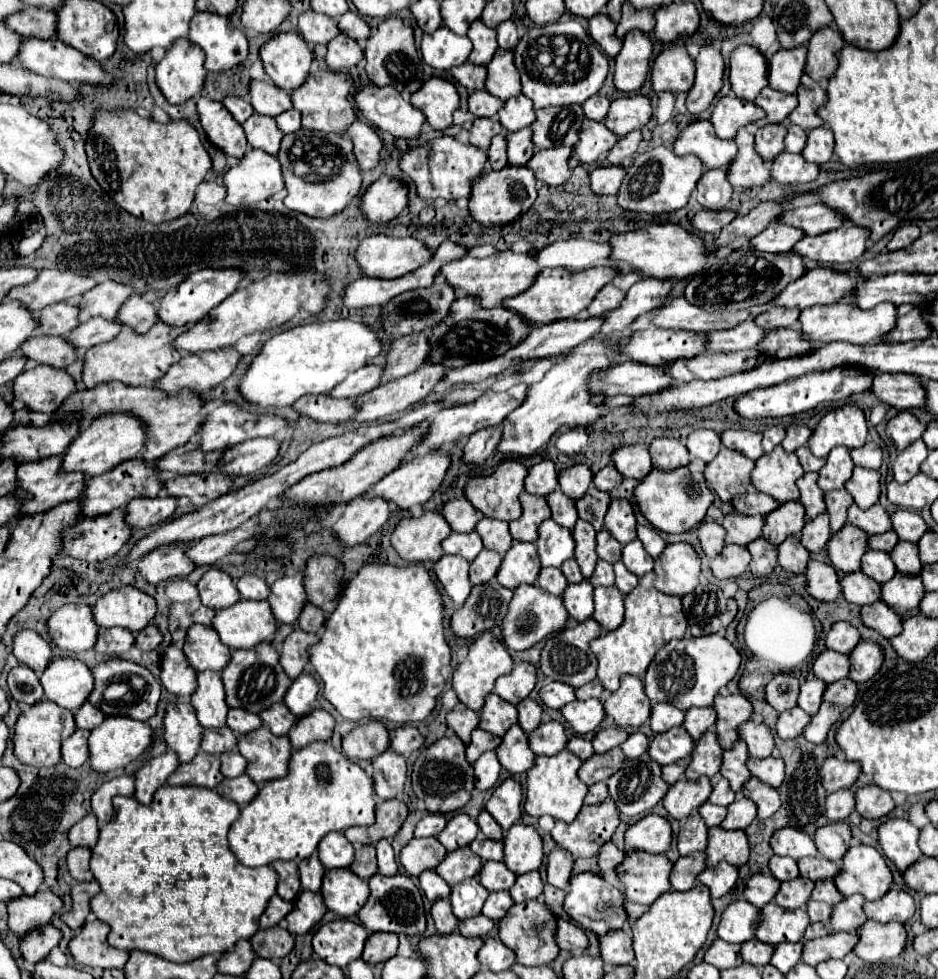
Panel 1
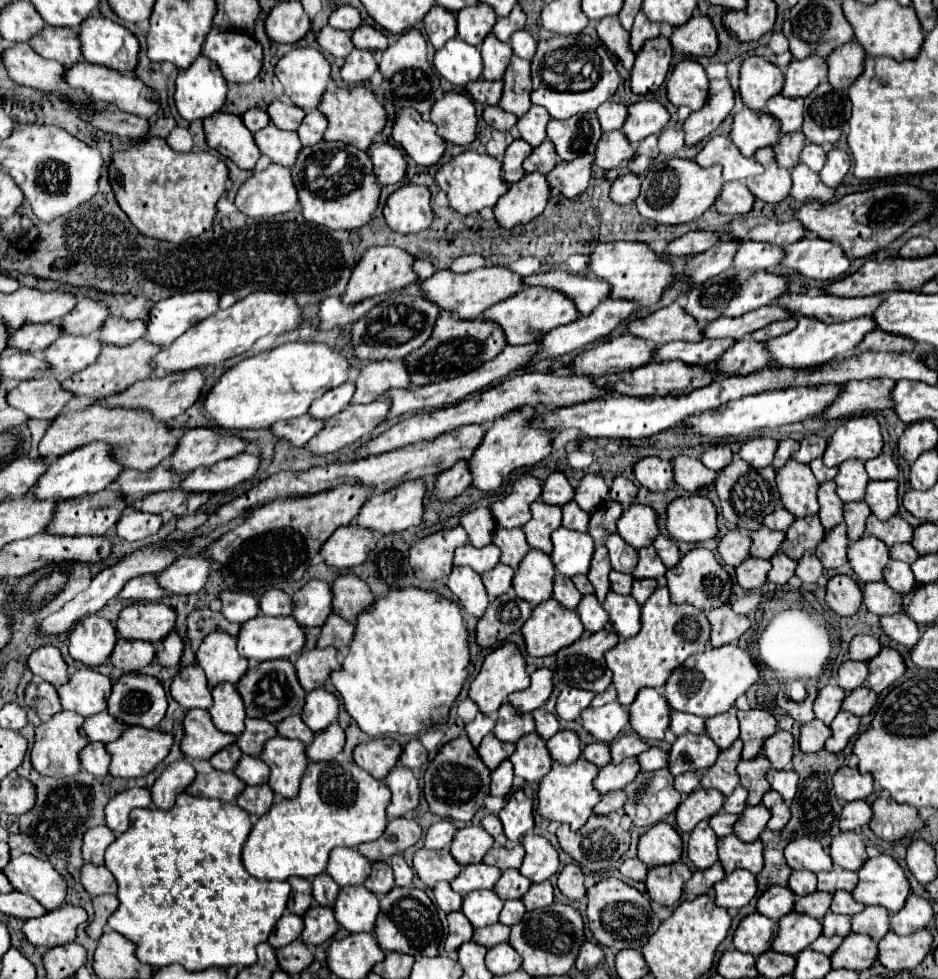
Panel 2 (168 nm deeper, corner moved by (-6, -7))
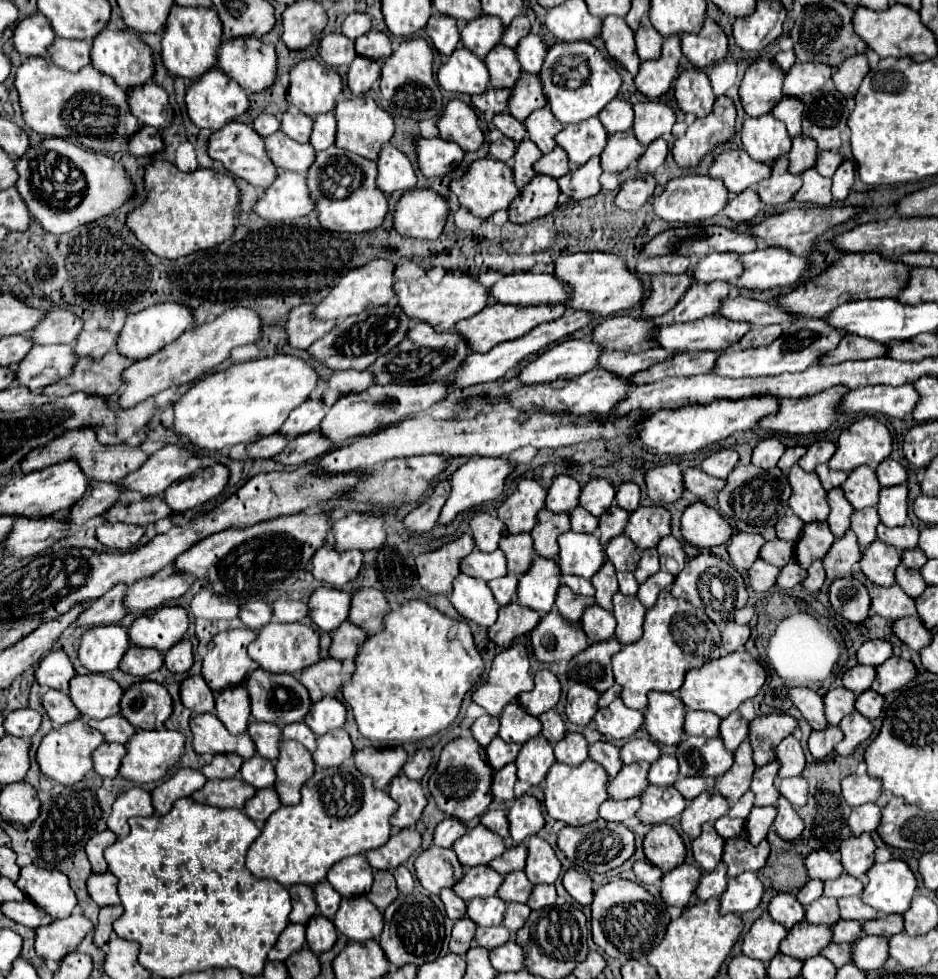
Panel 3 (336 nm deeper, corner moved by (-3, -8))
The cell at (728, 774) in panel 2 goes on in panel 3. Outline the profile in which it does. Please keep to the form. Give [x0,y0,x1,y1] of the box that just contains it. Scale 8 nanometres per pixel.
[716,742,756,804]

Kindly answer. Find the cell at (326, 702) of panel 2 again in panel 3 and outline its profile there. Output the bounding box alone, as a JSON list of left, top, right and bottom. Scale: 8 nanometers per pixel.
[306,698,346,736]

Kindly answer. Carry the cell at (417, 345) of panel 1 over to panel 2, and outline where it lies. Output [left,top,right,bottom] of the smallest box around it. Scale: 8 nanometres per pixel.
[351,359,409,403]

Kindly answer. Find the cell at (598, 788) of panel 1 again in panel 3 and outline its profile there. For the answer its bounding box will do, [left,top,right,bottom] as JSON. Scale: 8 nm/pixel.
[600,798,642,822]

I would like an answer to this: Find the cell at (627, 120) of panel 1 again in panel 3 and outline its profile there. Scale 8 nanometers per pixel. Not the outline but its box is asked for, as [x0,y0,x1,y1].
[634,102,676,146]

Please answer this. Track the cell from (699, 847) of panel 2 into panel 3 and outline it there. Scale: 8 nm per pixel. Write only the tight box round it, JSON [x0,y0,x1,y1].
[692,824,724,872]

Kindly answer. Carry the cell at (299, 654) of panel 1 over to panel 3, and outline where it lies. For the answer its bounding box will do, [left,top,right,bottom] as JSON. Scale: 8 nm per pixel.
[300,658,346,702]

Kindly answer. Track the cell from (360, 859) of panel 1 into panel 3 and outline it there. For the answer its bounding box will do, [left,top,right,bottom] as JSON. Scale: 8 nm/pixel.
[368,870,398,910]

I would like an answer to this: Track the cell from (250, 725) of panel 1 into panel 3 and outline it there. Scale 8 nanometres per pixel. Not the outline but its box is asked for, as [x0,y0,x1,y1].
[248,722,280,760]

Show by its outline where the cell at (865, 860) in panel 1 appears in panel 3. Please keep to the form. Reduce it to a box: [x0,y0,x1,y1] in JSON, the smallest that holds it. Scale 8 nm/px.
[862,860,918,914]

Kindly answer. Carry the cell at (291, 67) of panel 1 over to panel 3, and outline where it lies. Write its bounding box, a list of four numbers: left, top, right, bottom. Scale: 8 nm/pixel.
[288,60,340,116]

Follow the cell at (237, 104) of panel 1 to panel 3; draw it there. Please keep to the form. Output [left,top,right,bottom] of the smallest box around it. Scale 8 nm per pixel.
[254,114,280,138]

